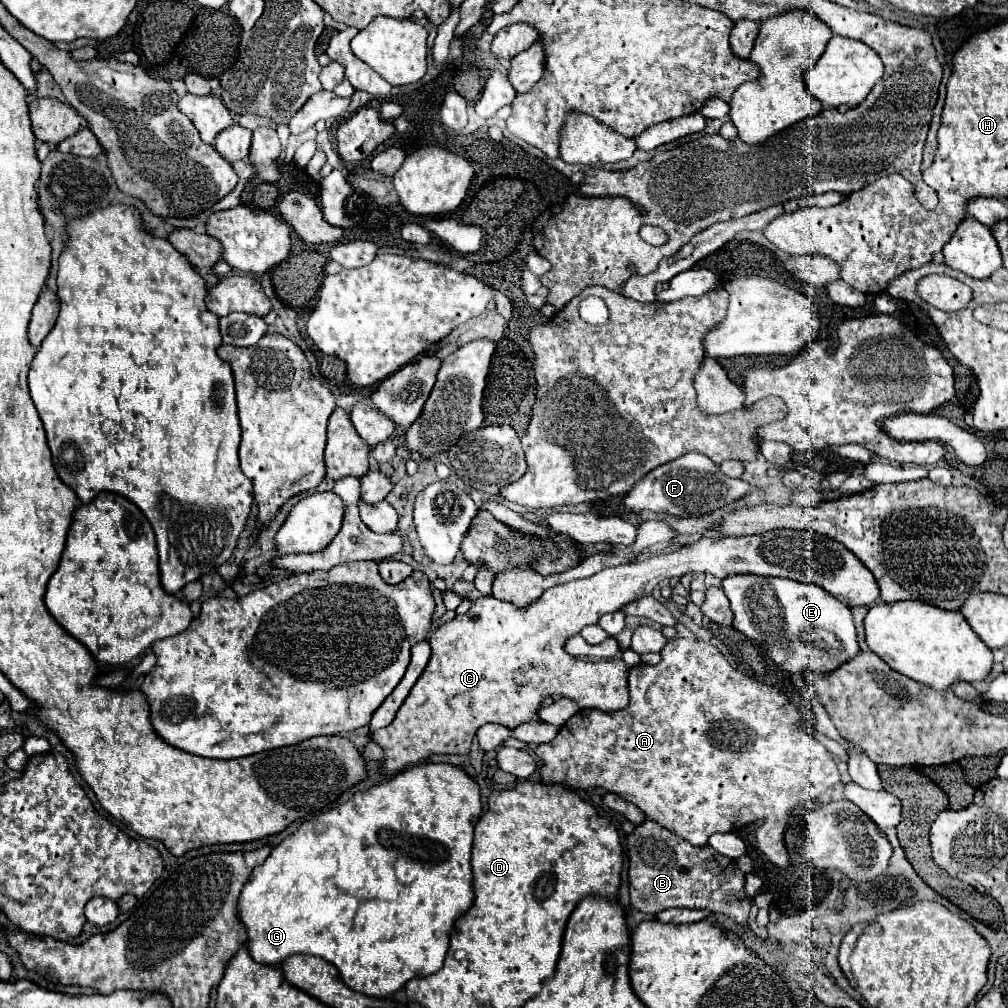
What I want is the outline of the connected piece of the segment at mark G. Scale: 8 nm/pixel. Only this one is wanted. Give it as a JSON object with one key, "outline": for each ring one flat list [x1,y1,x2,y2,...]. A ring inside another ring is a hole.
{"outline":[[428,763,428,765,416,765,412,769,406,769,390,781,384,781,380,785,356,793,344,805,328,813,322,813,316,819,304,821,296,833,292,833,278,847,274,847,270,851,270,857,252,871,250,881,242,887,242,895,238,897,238,919,246,925,246,935,248,935,246,947,252,961,274,965,294,953,316,955,326,959,328,963,334,963,346,987,376,999,386,999,388,995,396,993,412,977,426,977,430,973,436,973,444,965,444,955,448,951,448,941,450,941,450,931,454,929,454,921,470,909,474,899,470,853,472,853,474,825,478,823,480,813,482,813,480,791,474,779,470,779,460,767,452,767,444,763]]}

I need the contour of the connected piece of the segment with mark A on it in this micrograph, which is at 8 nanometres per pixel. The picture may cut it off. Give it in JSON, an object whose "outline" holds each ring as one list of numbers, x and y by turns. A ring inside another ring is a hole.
{"outline":[[680,637,670,639,668,645,662,649,662,661,658,665,636,665,636,667,630,669,628,679,630,679,630,703,624,709,614,711,614,713,598,711,598,709,580,709,574,717,570,717,570,721,566,721,560,727,554,741,542,743,542,745,536,747,534,753,542,761,542,767,540,767,542,781,544,783,570,785,572,789,602,787,602,789,606,789,610,793,616,793,622,799,634,803,640,811,644,811,646,817,650,817,650,819,658,821,660,825,672,829,674,833,678,833,680,837,690,841,692,845,706,845,708,837,714,835,714,833,734,831,742,825,760,821,760,827,758,827,758,833,756,833,756,841,760,851,776,867,786,867,788,865,788,851,786,851,786,845,784,845,784,829,786,829,788,813,796,805,800,805,802,801,816,799,818,795,826,793,830,787,834,787,840,781,836,761,826,751,826,747,822,743,818,743,814,737,810,737,802,727,798,727,802,717,796,711,796,707,788,701,788,697,780,689,776,689,772,685,766,685,766,683,762,683,754,677,748,677,748,675,732,669,714,645,710,645,706,641,698,641,698,639,680,639]]}

